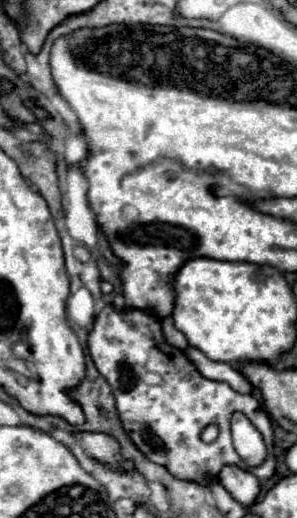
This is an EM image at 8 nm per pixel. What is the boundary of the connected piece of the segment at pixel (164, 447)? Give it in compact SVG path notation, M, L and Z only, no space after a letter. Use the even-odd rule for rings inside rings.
M110 304L104 306L88 334L88 352L98 372L114 390L124 430L152 462L166 466L176 478L204 482L206 472L216 478L224 464L236 464L256 478L270 478L274 474L272 423L260 402L250 394L238 394L226 382L204 378L182 350L164 340L160 320L154 314L132 308L116 312ZM236 410L244 412L264 438L268 456L260 466L246 466L232 446L230 416ZM208 424L218 424L220 434L214 442L204 444L200 432Z

